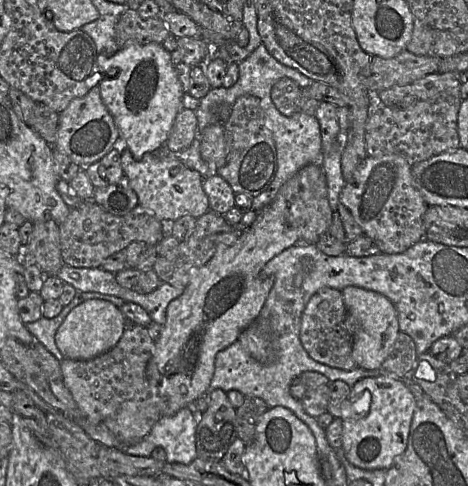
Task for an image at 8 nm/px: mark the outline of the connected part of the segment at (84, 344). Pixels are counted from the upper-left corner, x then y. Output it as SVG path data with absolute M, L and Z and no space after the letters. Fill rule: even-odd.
M89 299L73 308L66 316L55 334L55 343L61 354L72 360L91 360L111 348L120 338L128 323L120 311L111 302Z

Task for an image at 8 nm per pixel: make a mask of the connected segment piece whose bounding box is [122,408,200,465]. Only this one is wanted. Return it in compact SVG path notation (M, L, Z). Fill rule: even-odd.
M183 408L172 416L162 416L145 438L122 449L130 456L150 457L156 447L162 448L167 463L187 465L198 458L196 427L199 415Z

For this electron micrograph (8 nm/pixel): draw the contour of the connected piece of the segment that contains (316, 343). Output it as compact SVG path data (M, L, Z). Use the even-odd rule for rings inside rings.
M323 287L309 299L301 316L299 337L303 348L313 360L343 370L353 370L357 367L352 356L352 335L346 329L345 318L346 307L341 291Z

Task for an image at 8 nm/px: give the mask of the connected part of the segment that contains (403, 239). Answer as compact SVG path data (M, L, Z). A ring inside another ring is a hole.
M400 155L367 156L355 170L351 181L344 185L339 201L351 213L363 234L377 244L382 254L405 252L424 237L423 218L428 205L414 183L412 165Z

